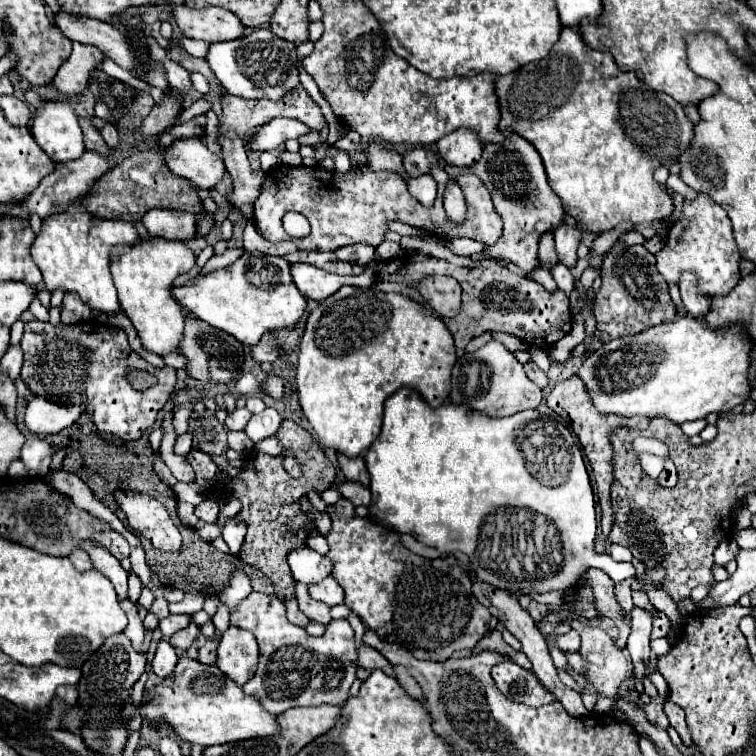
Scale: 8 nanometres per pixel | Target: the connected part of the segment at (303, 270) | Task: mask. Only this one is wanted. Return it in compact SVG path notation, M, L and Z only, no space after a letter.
M294 263L290 271L300 293L314 301L324 301L326 297L334 295L342 285L348 285L346 277L322 271L308 263Z

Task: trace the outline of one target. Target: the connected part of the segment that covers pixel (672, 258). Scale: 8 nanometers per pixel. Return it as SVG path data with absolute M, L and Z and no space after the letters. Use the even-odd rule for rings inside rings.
M698 193L696 201L684 203L680 221L676 221L670 229L664 249L656 253L656 267L666 283L678 283L680 271L690 269L698 275L700 291L706 297L726 295L730 289L736 287L736 283L740 281L738 261L740 253L734 243L732 225L726 211L720 205L714 205L714 201L710 201L710 197L704 197L702 193ZM674 233L678 233L678 239L674 239Z

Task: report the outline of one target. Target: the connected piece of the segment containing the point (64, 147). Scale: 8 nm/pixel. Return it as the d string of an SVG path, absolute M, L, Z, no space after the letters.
M46 101L32 117L32 135L54 163L78 159L86 151L78 115L68 101Z

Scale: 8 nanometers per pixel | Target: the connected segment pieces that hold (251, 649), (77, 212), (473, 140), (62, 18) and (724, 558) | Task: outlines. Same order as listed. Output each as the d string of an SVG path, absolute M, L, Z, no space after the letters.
M228 627L218 645L218 669L236 685L244 685L256 673L258 643L250 631Z
M76 201L62 213L52 213L42 221L42 229L32 243L32 259L42 271L44 283L50 291L62 287L64 291L74 291L82 297L86 305L96 311L116 313L120 309L116 287L110 275L110 249L120 243L136 243L138 231L128 221L100 219L88 213L86 207Z
M466 127L444 135L436 145L438 145L438 155L452 165L474 165L484 147L474 129Z
M58 11L54 15L56 27L70 39L84 45L94 45L100 49L106 57L110 57L120 67L138 73L140 65L136 61L136 53L130 49L128 39L112 25L90 19L90 17L78 17L66 11Z
M732 539L732 541L726 541L726 545L718 545L718 549L716 549L716 563L718 565L726 565L728 561L732 561L732 559L736 559L736 555L738 555L738 545L736 545L736 541Z

